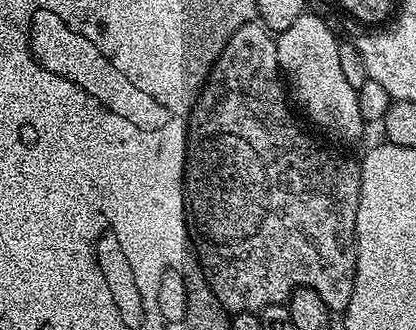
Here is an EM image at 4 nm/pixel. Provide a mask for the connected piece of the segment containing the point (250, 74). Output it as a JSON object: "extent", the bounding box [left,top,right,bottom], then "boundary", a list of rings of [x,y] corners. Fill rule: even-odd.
{"extent":[182,20,362,312],"boundary":[[[255,20],[246,22],[237,30],[228,40],[228,44],[224,44],[224,48],[220,52],[220,56],[214,62],[214,67],[210,70],[206,83],[202,85],[202,90],[198,93],[198,98],[194,101],[194,109],[190,112],[190,125],[186,127],[186,171],[182,174],[182,192],[186,195],[186,228],[191,235],[196,236],[192,242],[192,249],[198,259],[198,264],[202,268],[202,275],[206,278],[206,282],[210,285],[210,290],[214,293],[214,299],[226,312],[259,312],[268,308],[274,303],[285,303],[289,299],[293,290],[304,288],[312,288],[320,295],[320,300],[324,300],[326,307],[332,312],[345,312],[348,308],[348,300],[352,300],[352,292],[354,291],[354,265],[358,259],[356,253],[356,243],[354,241],[354,229],[356,228],[356,212],[358,211],[358,197],[360,196],[360,184],[362,176],[357,165],[354,166],[346,158],[337,158],[330,150],[325,150],[322,146],[317,146],[304,131],[298,127],[298,122],[294,119],[295,111],[290,111],[291,103],[288,101],[288,90],[284,85],[284,79],[278,69],[278,43],[275,35],[267,30],[261,22]]]}

